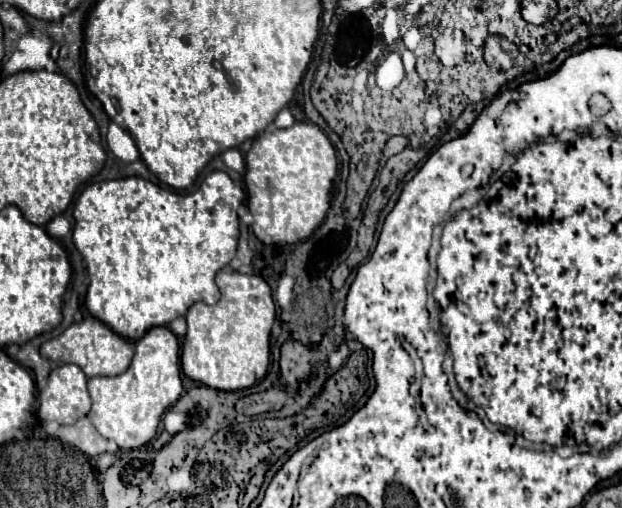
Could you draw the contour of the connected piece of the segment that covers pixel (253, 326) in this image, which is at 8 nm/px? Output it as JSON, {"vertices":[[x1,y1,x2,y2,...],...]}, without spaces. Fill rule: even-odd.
{"vertices":[[221,269,215,277,221,299,215,305,195,303,187,311,187,333,181,349,181,369,187,377,221,391,249,389,269,367,269,335,275,303,269,285,259,275]]}

